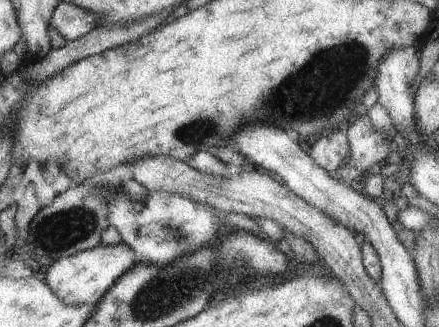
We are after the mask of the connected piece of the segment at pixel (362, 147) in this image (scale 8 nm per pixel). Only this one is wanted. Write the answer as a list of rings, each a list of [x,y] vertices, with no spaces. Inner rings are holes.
[[[367,115],[350,125],[346,137],[350,146],[350,160],[346,166],[331,172],[338,180],[351,181],[356,185],[367,176],[367,171],[373,165],[384,163],[390,157],[390,141],[376,131]]]

